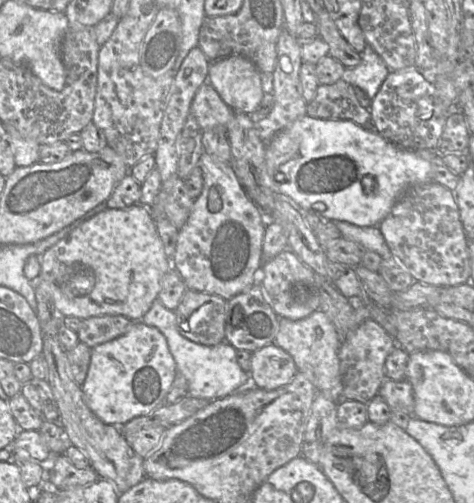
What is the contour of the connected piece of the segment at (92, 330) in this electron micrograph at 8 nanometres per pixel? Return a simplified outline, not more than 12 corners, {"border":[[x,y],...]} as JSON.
{"border":[[122,315],[82,320],[79,341],[91,349],[127,332]]}

